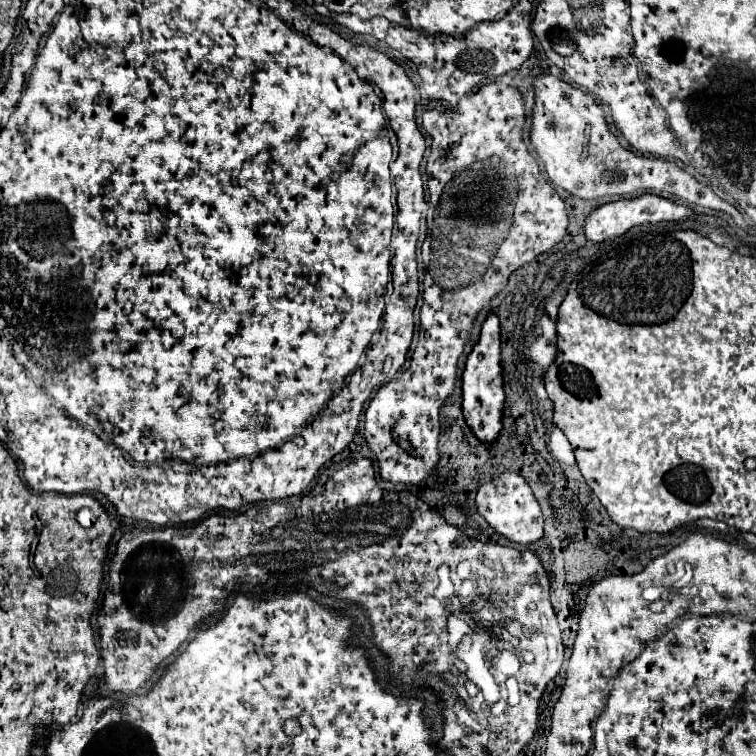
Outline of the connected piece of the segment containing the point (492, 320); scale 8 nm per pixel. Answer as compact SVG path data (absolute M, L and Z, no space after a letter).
M489 315L483 323L479 343L467 357L467 367L463 373L463 415L475 437L493 445L503 429L503 405L505 405L505 389L503 389L503 367L501 367L501 327L497 315Z

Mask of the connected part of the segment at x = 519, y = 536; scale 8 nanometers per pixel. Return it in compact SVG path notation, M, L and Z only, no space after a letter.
M503 473L497 479L481 485L477 491L477 509L487 519L487 523L509 541L529 545L543 537L543 515L539 503L533 497L527 481L517 473Z

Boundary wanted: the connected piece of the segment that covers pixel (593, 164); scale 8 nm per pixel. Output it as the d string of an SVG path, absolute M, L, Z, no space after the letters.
M539 75L535 79L535 111L531 127L531 143L545 165L549 179L581 199L629 199L641 191L667 191L689 205L717 209L729 215L739 211L719 199L707 185L679 169L673 161L635 155L625 149L609 131L601 105L585 91L561 81L555 75Z

